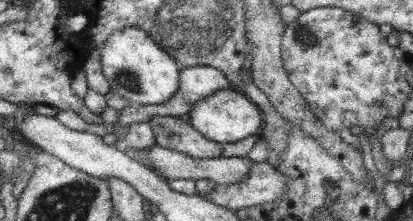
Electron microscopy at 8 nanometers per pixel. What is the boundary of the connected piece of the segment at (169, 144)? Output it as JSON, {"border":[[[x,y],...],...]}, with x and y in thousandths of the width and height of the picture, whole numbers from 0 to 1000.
{"border":[[[370,525],[356,543],[380,656],[467,715],[535,706],[535,652],[501,633],[433,529]]]}

